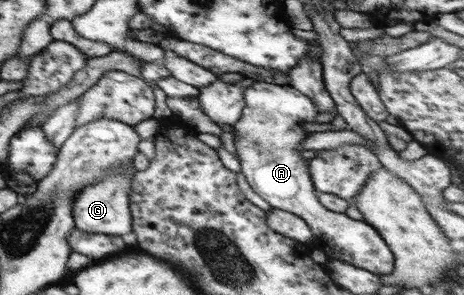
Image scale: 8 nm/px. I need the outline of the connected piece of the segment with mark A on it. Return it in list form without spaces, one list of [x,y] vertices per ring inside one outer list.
[[[255,81],[251,86],[244,88],[244,101],[242,115],[233,125],[233,134],[236,136],[234,145],[239,155],[237,158],[240,160],[241,172],[249,186],[272,207],[300,216],[311,228],[315,245],[324,249],[328,260],[340,260],[376,275],[391,274],[394,269],[394,254],[379,232],[375,231],[369,223],[351,219],[345,213],[331,212],[319,202],[318,192],[308,171],[308,160],[299,155],[304,150],[302,148],[304,136],[311,134],[305,133],[303,125],[319,124],[315,121],[315,116],[319,113],[318,108],[311,102],[310,97],[289,84],[278,85]]]

